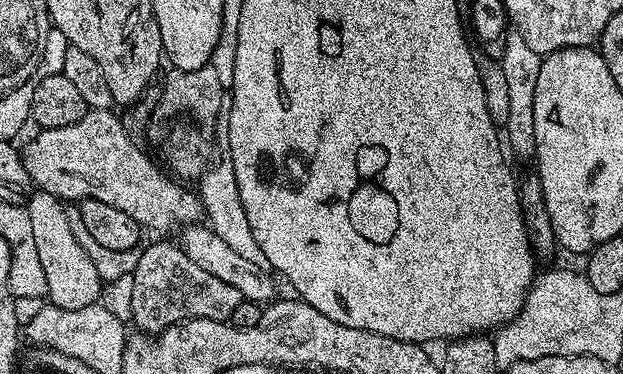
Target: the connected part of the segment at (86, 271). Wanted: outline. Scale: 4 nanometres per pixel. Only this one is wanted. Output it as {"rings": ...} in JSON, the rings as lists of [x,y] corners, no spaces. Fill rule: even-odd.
{"rings":[[[35,191],[25,208],[29,224],[33,227],[37,256],[41,258],[41,267],[45,267],[45,280],[49,283],[46,300],[62,309],[80,309],[96,304],[100,300],[104,282],[99,280],[97,267],[93,267],[81,243],[77,243],[77,235],[73,235],[64,202],[51,193]]]}

